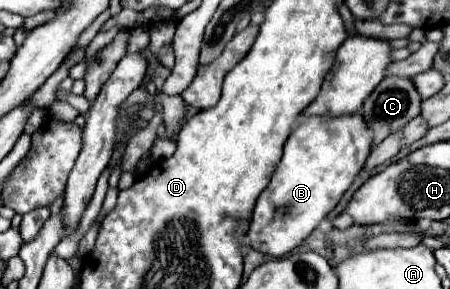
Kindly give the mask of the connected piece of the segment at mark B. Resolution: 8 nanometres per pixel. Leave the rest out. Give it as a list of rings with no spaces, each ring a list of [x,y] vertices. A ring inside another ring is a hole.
[[[360,113],[340,115],[340,117],[312,115],[312,117],[302,119],[300,125],[290,133],[290,137],[284,145],[284,155],[270,179],[270,185],[260,193],[260,197],[256,201],[250,229],[246,233],[246,237],[250,239],[250,247],[254,247],[256,251],[262,251],[262,253],[268,253],[272,257],[288,255],[338,205],[340,197],[348,191],[354,177],[364,167],[370,151],[372,151],[372,133]]]

